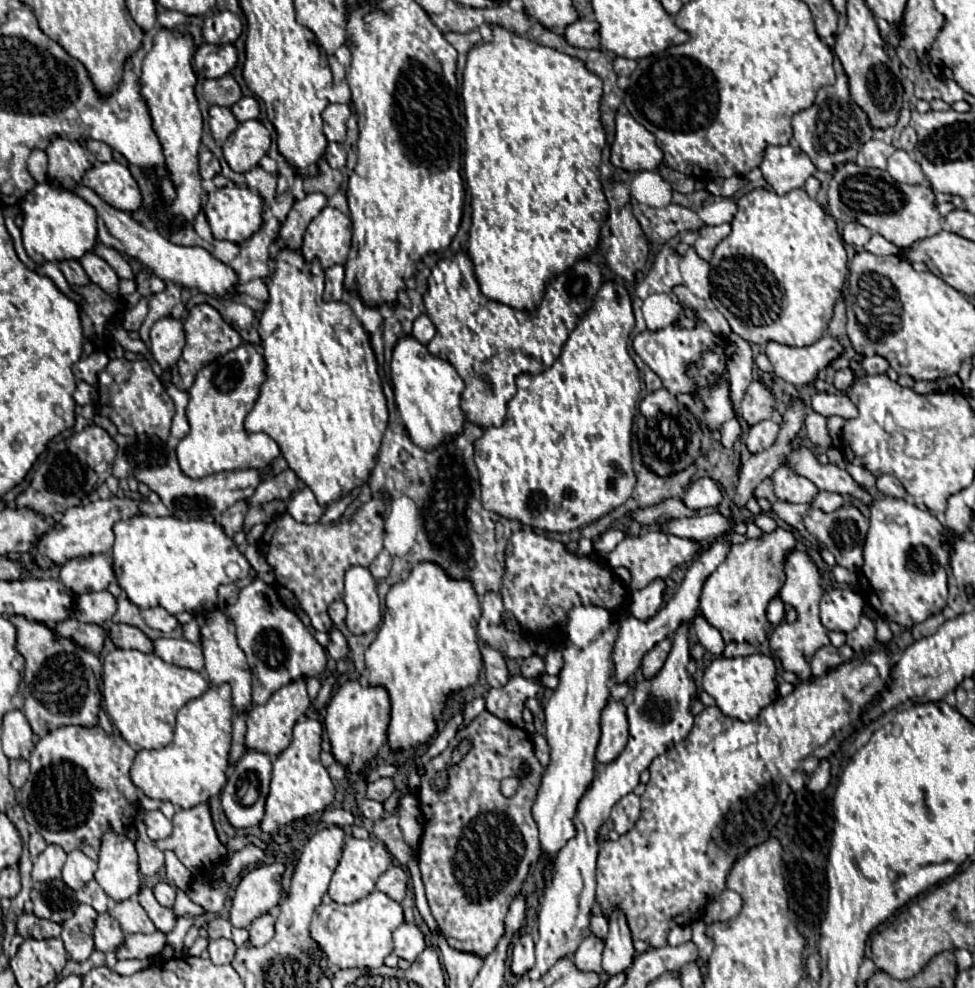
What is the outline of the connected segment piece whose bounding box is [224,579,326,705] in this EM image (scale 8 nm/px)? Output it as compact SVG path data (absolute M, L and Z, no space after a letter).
M254 579L240 591L234 605L224 607L224 613L236 627L240 649L246 653L252 671L252 701L262 705L282 685L296 681L298 677L320 675L326 669L326 651L304 627L298 615L284 605L276 587Z

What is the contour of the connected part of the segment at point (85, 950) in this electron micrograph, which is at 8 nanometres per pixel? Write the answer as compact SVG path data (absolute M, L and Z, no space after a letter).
M80 905L72 919L62 923L62 941L72 961L86 961L94 951L94 919L96 909L90 905Z

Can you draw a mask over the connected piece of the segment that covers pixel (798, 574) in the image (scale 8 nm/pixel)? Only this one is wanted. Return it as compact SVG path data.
M792 551L786 559L786 565L784 565L784 573L786 573L786 583L784 587L780 589L778 597L792 605L798 613L798 621L794 623L786 623L782 621L770 635L770 651L776 659L780 659L782 667L786 671L792 671L798 679L806 681L812 677L810 673L810 659L812 655L824 647L828 641L828 631L826 627L820 623L820 609L818 609L818 603L820 603L820 597L822 597L822 587L820 587L820 571L818 567L810 561L810 557L802 551Z

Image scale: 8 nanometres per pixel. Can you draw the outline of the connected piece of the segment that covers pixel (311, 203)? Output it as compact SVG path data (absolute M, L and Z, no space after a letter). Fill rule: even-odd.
M308 193L306 199L294 203L292 211L288 213L288 217L282 223L280 233L278 233L282 237L282 241L286 243L286 247L298 249L302 245L306 227L326 207L326 203L328 203L328 199L322 193Z

